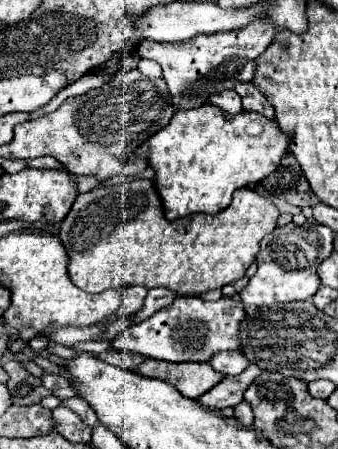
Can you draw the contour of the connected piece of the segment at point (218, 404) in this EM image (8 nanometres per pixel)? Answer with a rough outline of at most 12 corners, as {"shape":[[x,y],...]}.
{"shape":[[249,364],[239,376],[225,376],[199,402],[211,410],[237,406],[259,374]]}

